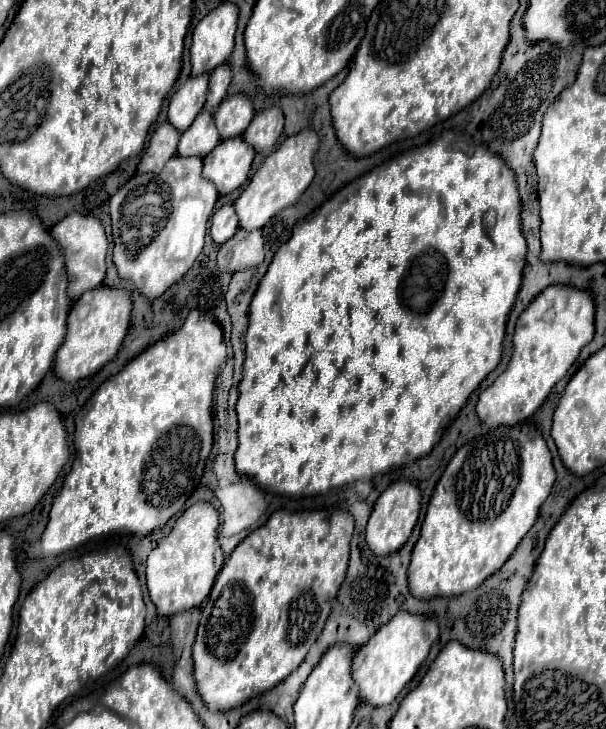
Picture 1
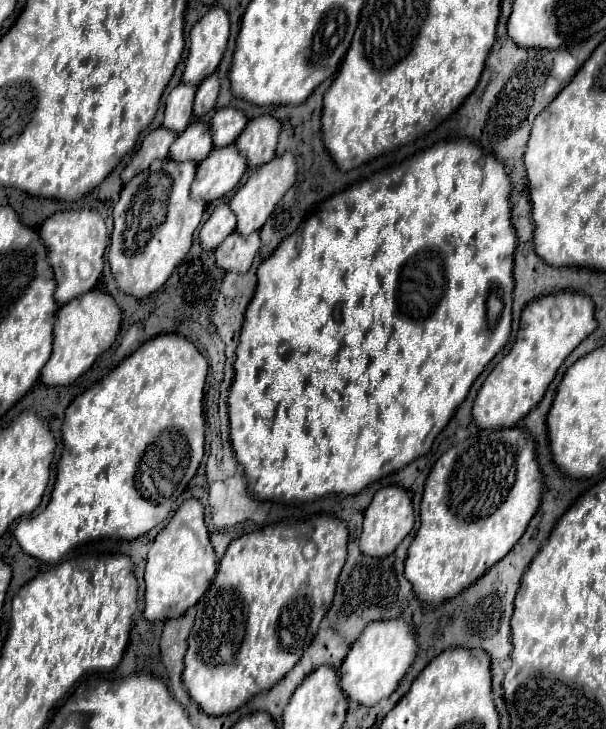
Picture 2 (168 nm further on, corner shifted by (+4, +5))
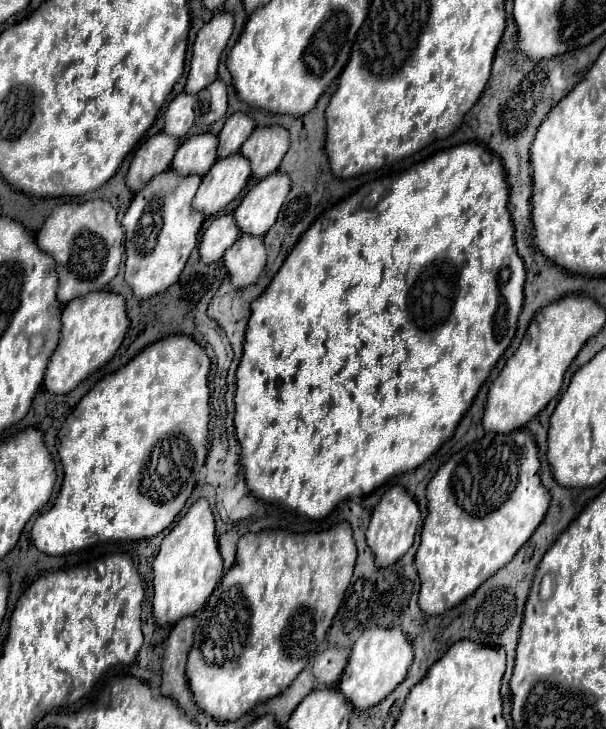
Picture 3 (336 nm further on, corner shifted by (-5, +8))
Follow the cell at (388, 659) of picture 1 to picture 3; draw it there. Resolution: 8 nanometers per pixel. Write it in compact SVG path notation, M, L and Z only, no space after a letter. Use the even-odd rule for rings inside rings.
M367 628L363 636L355 642L351 658L339 682L339 690L355 708L371 708L389 696L407 676L413 662L411 638L399 628Z

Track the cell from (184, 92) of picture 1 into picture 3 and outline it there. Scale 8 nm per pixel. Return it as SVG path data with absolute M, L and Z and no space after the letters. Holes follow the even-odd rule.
M181 92L173 98L169 108L165 110L165 132L175 138L185 138L189 128L195 122L195 100L197 96L191 96L187 92Z

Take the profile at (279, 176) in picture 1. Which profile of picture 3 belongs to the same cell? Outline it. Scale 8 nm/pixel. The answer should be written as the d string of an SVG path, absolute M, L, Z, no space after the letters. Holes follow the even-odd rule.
M273 172L259 180L241 200L235 210L237 226L243 234L265 236L267 230L275 224L277 214L289 194L291 178L285 172Z

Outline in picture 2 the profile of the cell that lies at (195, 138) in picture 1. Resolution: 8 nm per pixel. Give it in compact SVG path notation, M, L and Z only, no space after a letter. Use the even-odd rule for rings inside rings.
M194 121L172 143L170 159L178 161L178 163L182 163L182 161L200 163L208 157L208 153L212 149L214 149L214 145L212 145L212 137L210 137L210 127L202 121Z

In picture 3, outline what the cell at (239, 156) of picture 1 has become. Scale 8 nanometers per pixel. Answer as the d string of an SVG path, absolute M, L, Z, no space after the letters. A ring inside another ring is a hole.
M231 154L217 160L203 176L203 182L193 198L193 208L209 216L221 212L245 188L251 176L251 164L243 154Z

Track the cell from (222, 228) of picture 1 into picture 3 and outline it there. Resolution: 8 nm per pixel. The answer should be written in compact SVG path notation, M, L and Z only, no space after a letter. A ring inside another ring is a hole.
M221 214L213 220L213 224L203 232L199 254L205 264L217 262L223 252L239 238L239 226L233 214Z

